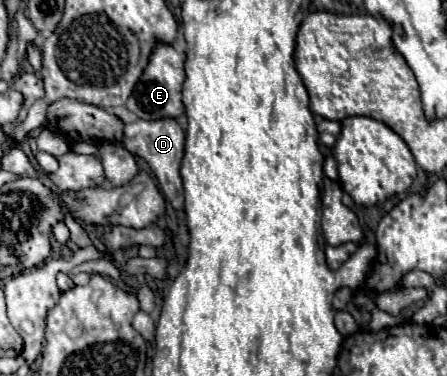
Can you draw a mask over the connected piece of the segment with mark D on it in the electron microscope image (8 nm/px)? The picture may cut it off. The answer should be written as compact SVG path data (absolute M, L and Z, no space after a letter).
M125 106L108 109L124 121L124 139L122 145L150 165L156 175L160 189L176 211L184 209L184 189L180 189L180 161L184 159L184 129L176 119L160 119L160 121L142 121Z

